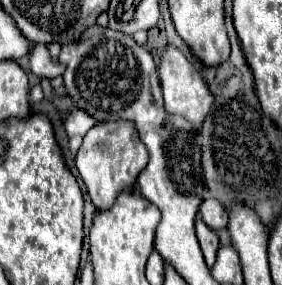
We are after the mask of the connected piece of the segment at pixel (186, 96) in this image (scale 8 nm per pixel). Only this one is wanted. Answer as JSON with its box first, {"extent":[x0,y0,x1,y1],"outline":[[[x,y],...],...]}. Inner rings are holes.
{"extent":[160,44,214,128],"outline":[[[166,44],[160,52],[160,84],[162,84],[162,92],[164,92],[164,106],[168,114],[178,114],[184,116],[186,120],[190,120],[190,124],[194,128],[200,128],[200,124],[204,122],[204,118],[208,116],[214,96],[210,94],[206,82],[202,80],[202,76],[198,74],[198,70],[186,60],[186,56],[172,44]]]}

